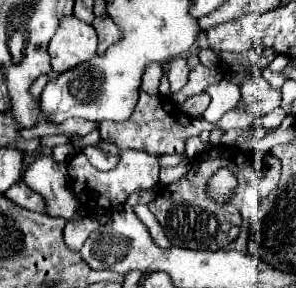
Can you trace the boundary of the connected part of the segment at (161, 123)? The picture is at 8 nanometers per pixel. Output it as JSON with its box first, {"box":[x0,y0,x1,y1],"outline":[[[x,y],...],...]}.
{"box":[99,91,213,155],"outline":[[[143,91],[131,119],[123,123],[99,123],[101,139],[113,143],[117,149],[141,149],[151,155],[181,155],[185,151],[185,141],[205,129],[211,131],[213,125],[209,125],[205,119],[191,119],[189,115],[183,115],[183,111],[179,111],[179,107],[171,99],[159,99]]]}

